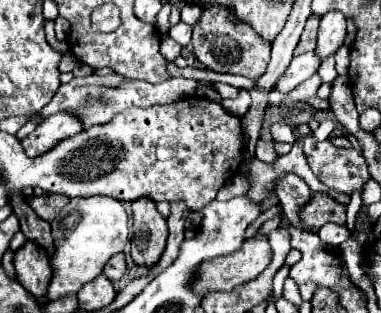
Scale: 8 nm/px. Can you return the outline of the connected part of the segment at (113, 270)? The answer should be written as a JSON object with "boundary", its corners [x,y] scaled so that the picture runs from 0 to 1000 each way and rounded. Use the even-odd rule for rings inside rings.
{"boundary":[[[312,808],[312,815],[297,815],[297,827],[281,834],[281,853],[276,853],[276,879],[302,904],[323,885],[328,872],[328,815]]]}

